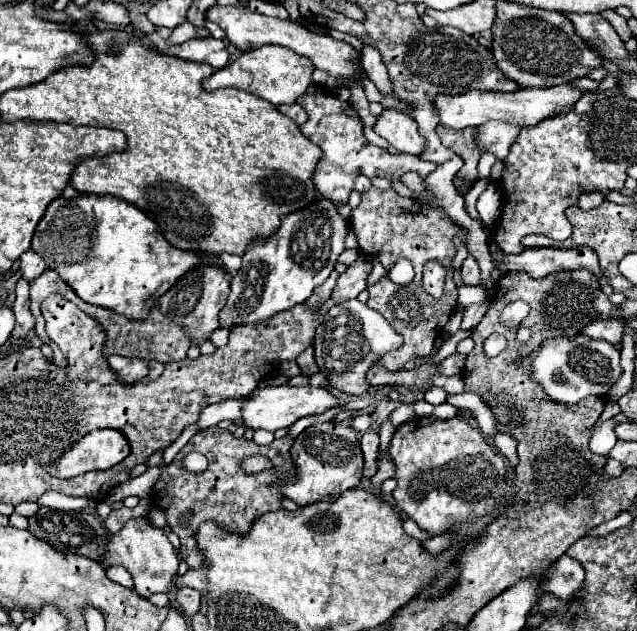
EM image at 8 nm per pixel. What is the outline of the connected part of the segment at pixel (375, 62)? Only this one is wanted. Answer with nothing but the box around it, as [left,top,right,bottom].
[361,45,395,97]

